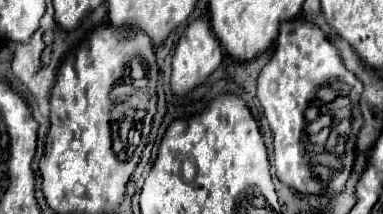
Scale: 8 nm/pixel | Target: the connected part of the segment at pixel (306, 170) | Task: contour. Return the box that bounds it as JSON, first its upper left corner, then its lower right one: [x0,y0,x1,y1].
[257,18,363,196]

